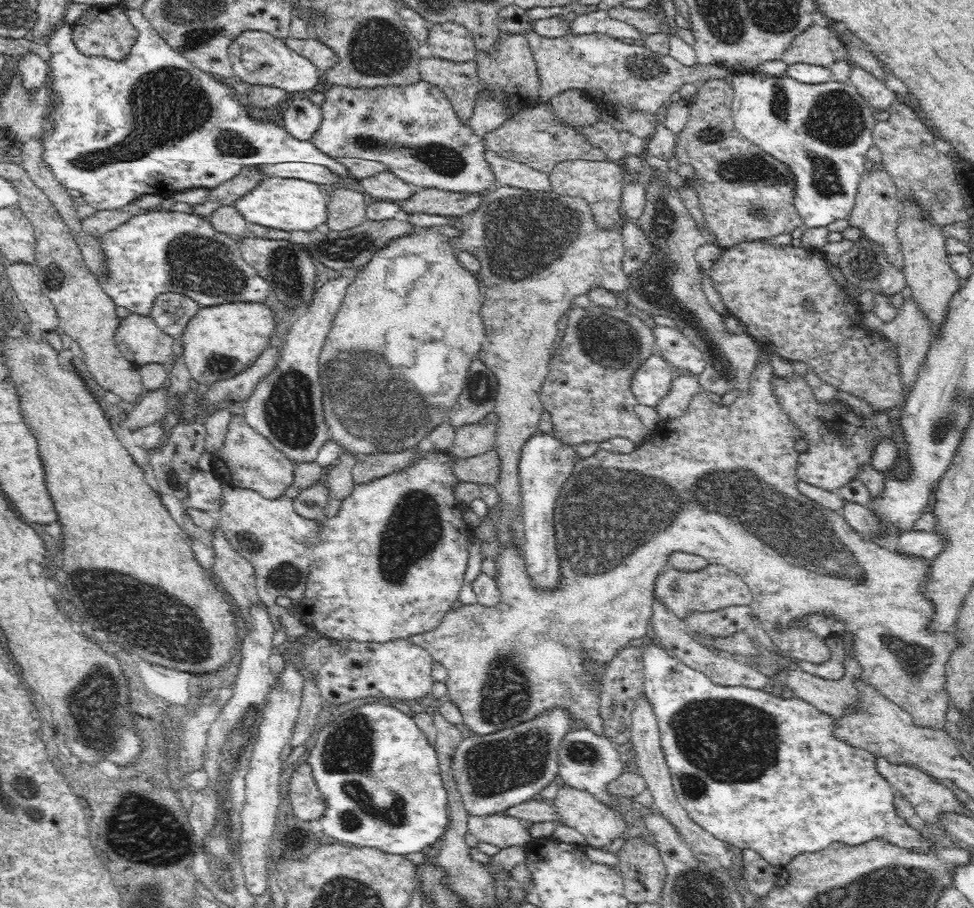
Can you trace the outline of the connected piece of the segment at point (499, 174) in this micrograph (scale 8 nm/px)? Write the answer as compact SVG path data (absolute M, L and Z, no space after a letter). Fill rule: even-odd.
M485 144L485 154L498 185L508 185L522 190L548 192L551 190L550 177L531 166L499 157Z

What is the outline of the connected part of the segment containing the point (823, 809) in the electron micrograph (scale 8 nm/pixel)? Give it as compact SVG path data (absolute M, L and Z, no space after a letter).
M646 644L646 648L642 650L642 656L644 661L643 692L652 703L654 714L658 719L660 744L668 763L676 798L688 816L711 835L732 847L740 848L742 851L744 849L756 851L770 865L780 867L787 865L799 854L815 853L824 850L835 842L842 842L848 846L858 846L873 839L886 839L889 843L907 848L908 851L926 853L926 855L934 853L935 855L937 850L935 850L934 843L930 843L920 831L912 828L897 813L894 790L890 783L876 770L877 756L871 751L853 747L835 737L835 717L824 711L819 711L804 699L782 700L782 698L772 696L772 691L762 692L762 690L756 690L752 687L717 685L704 673L682 664L682 661L664 652L662 648L652 646L652 644L650 646Z

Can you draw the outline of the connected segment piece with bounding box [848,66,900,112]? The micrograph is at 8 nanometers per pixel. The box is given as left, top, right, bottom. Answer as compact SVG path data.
M853 66L848 81L864 97L864 100L875 110L879 109L888 112L889 108L896 103L898 93L890 90L885 82L871 76L866 70Z

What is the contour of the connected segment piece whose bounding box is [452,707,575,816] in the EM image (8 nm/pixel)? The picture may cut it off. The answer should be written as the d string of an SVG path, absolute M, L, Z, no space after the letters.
M552 707L531 721L480 735L472 750L466 754L456 752L452 770L457 789L460 791L465 809L470 815L486 816L504 813L510 807L532 800L540 794L559 774L558 749L574 720L562 707Z

